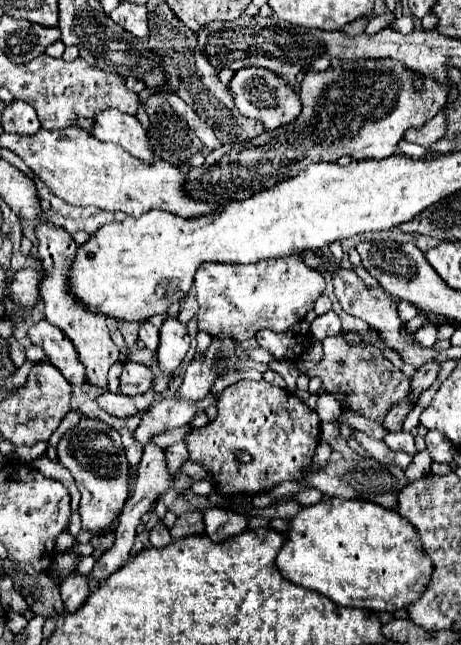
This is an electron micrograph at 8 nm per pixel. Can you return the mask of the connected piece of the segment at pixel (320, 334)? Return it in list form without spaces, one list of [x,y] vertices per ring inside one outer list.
[[[330,310],[330,312],[322,314],[322,316],[318,316],[318,318],[312,322],[310,330],[312,330],[312,336],[314,336],[316,340],[324,340],[324,338],[328,338],[328,336],[334,336],[334,334],[340,332],[340,318],[338,318],[336,312]]]

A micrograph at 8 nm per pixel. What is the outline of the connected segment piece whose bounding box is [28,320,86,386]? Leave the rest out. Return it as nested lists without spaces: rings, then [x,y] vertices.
[[[40,320],[30,326],[28,338],[34,346],[40,346],[46,354],[46,360],[60,370],[60,374],[74,386],[80,386],[84,382],[86,370],[78,362],[78,354],[74,344],[64,336],[62,330],[52,326],[46,320]]]

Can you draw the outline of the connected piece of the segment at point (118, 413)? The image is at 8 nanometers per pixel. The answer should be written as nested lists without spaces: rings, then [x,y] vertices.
[[[106,392],[106,394],[102,394],[102,396],[98,398],[98,404],[100,404],[110,416],[116,416],[116,418],[130,418],[130,416],[136,416],[136,414],[138,414],[138,408],[134,406],[134,398],[130,398],[130,396]]]

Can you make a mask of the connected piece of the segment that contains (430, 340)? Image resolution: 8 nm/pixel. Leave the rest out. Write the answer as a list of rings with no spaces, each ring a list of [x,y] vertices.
[[[424,324],[420,330],[414,332],[414,338],[420,346],[428,346],[432,348],[438,340],[438,326],[436,324]]]

